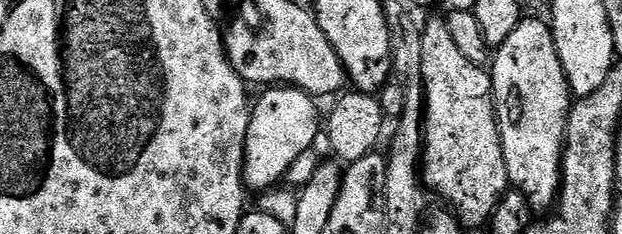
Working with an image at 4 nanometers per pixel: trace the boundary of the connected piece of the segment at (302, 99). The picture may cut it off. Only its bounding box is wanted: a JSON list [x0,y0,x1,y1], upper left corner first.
[242,87,320,191]

